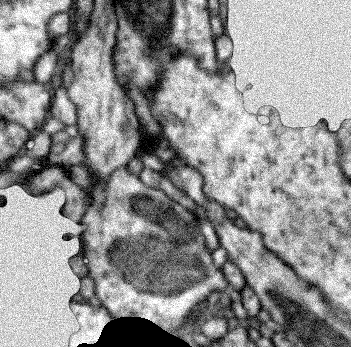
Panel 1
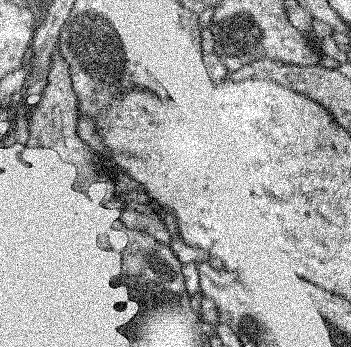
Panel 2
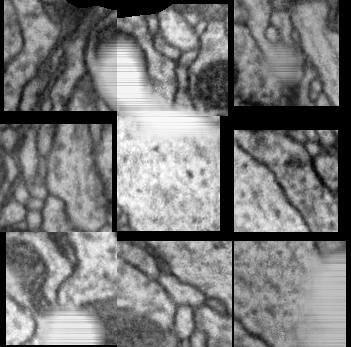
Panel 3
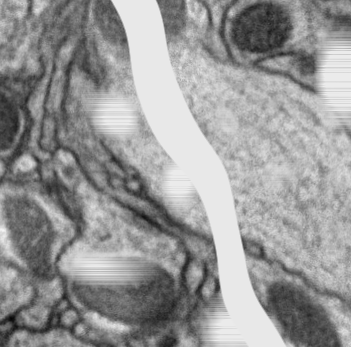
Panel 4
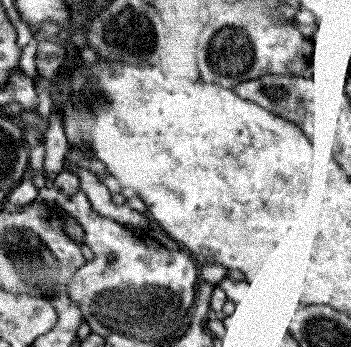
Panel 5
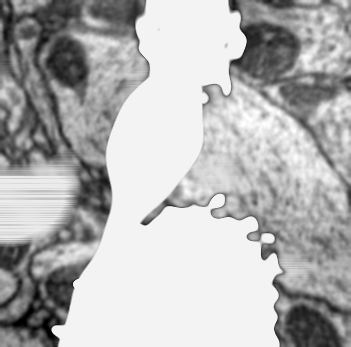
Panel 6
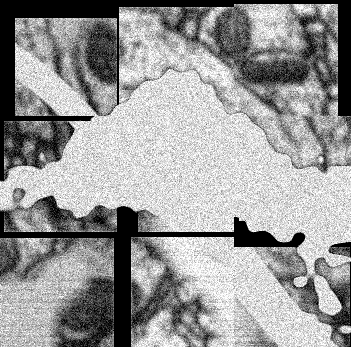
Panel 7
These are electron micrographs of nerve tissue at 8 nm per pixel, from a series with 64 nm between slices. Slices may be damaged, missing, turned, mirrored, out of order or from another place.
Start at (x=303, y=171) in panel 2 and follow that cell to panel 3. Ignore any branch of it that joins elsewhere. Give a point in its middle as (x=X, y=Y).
(x=211, y=206)

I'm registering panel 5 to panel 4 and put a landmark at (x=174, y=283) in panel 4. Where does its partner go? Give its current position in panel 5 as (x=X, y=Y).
(x=186, y=302)

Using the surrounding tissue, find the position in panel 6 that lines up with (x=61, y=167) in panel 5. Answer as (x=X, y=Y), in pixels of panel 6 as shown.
(x=34, y=142)

